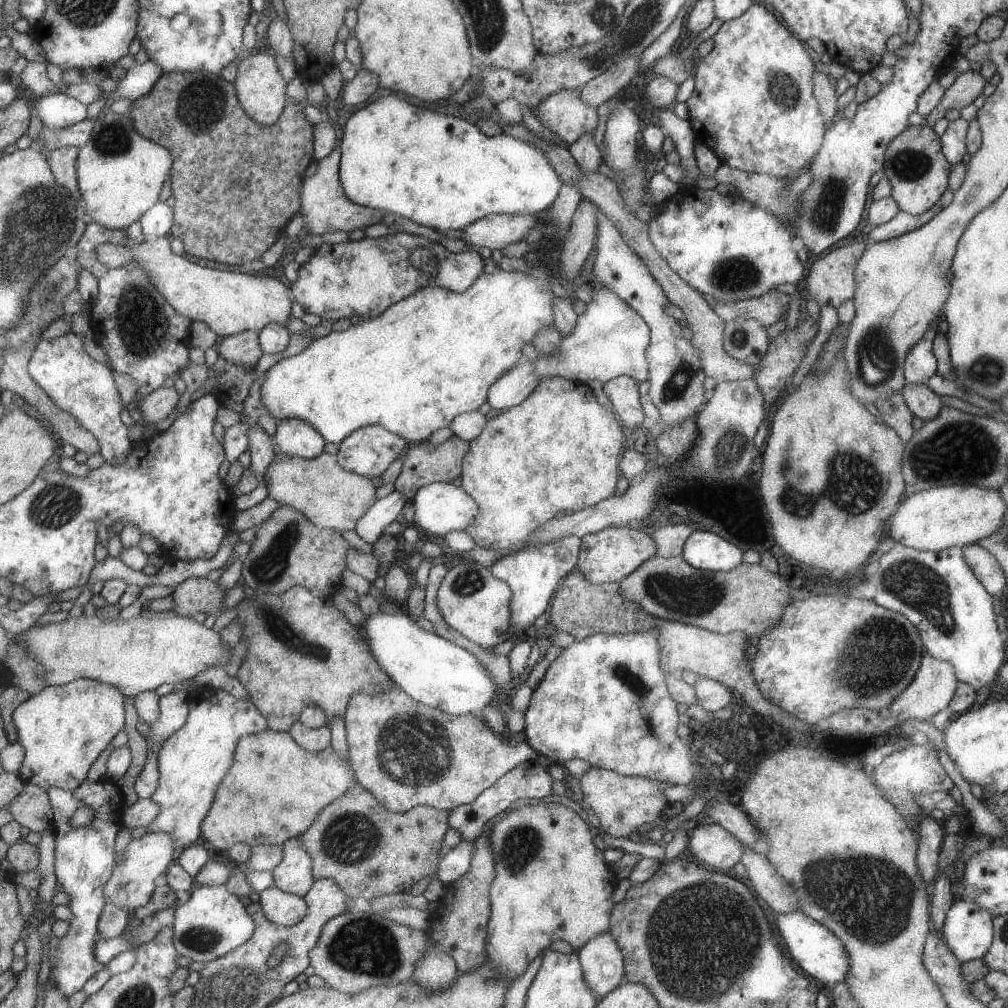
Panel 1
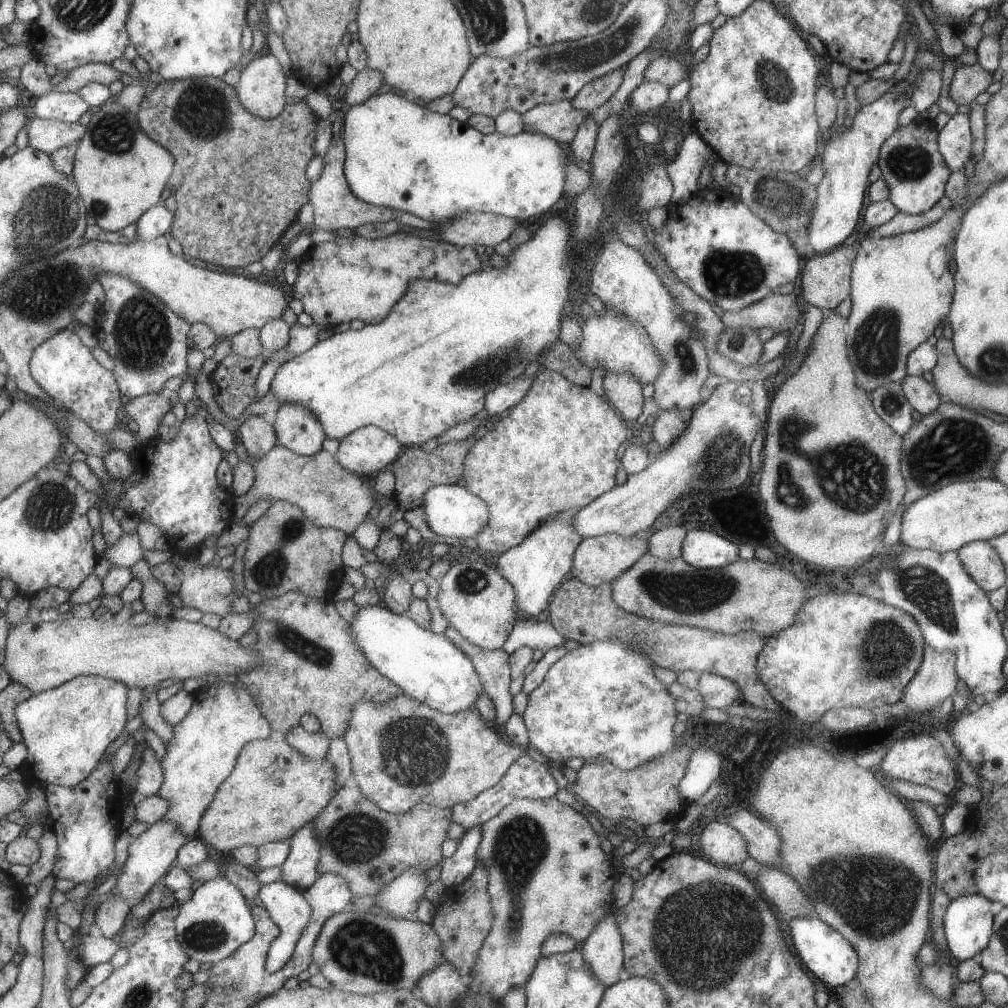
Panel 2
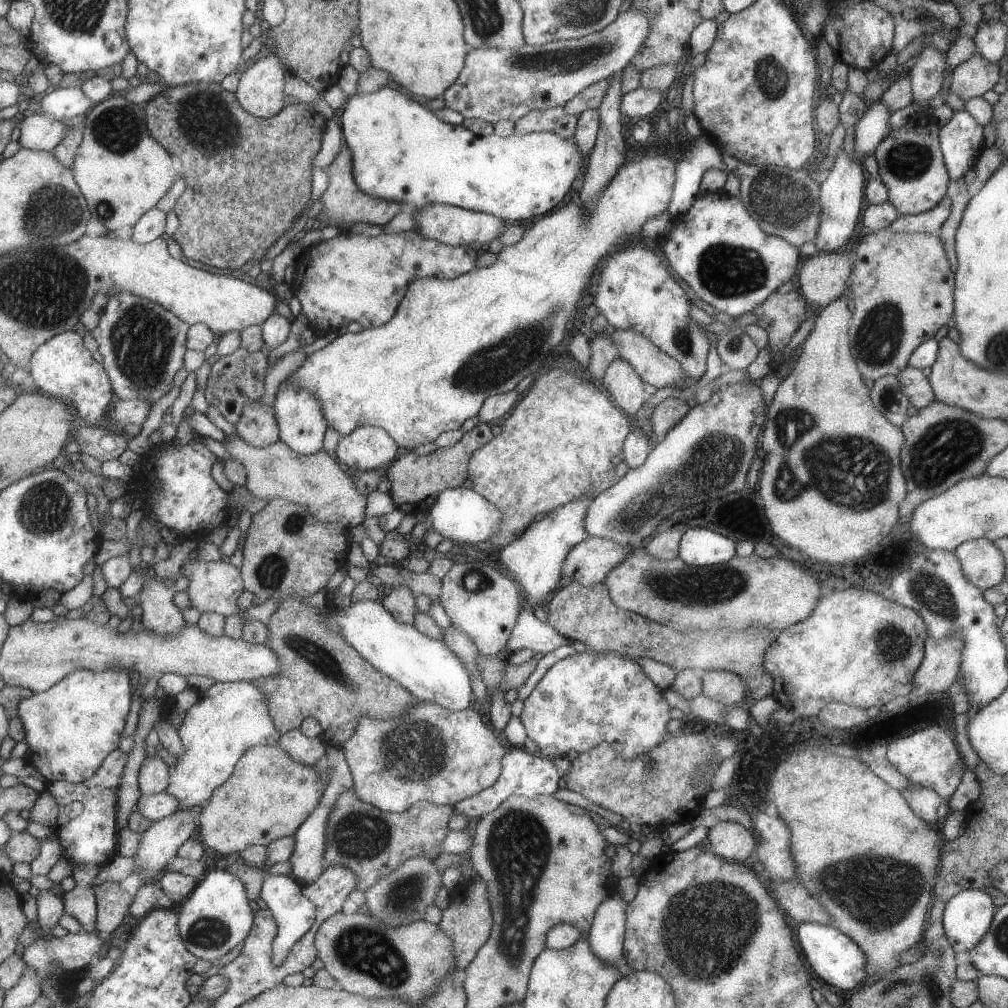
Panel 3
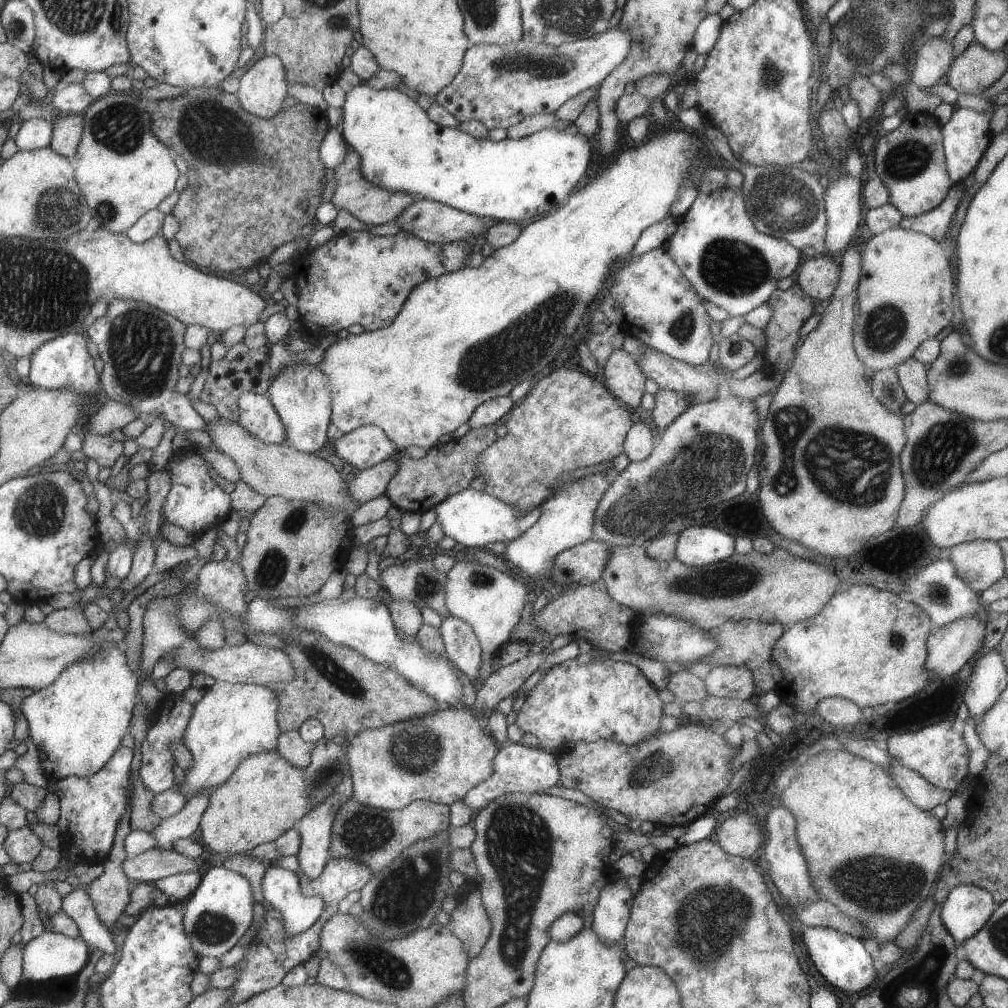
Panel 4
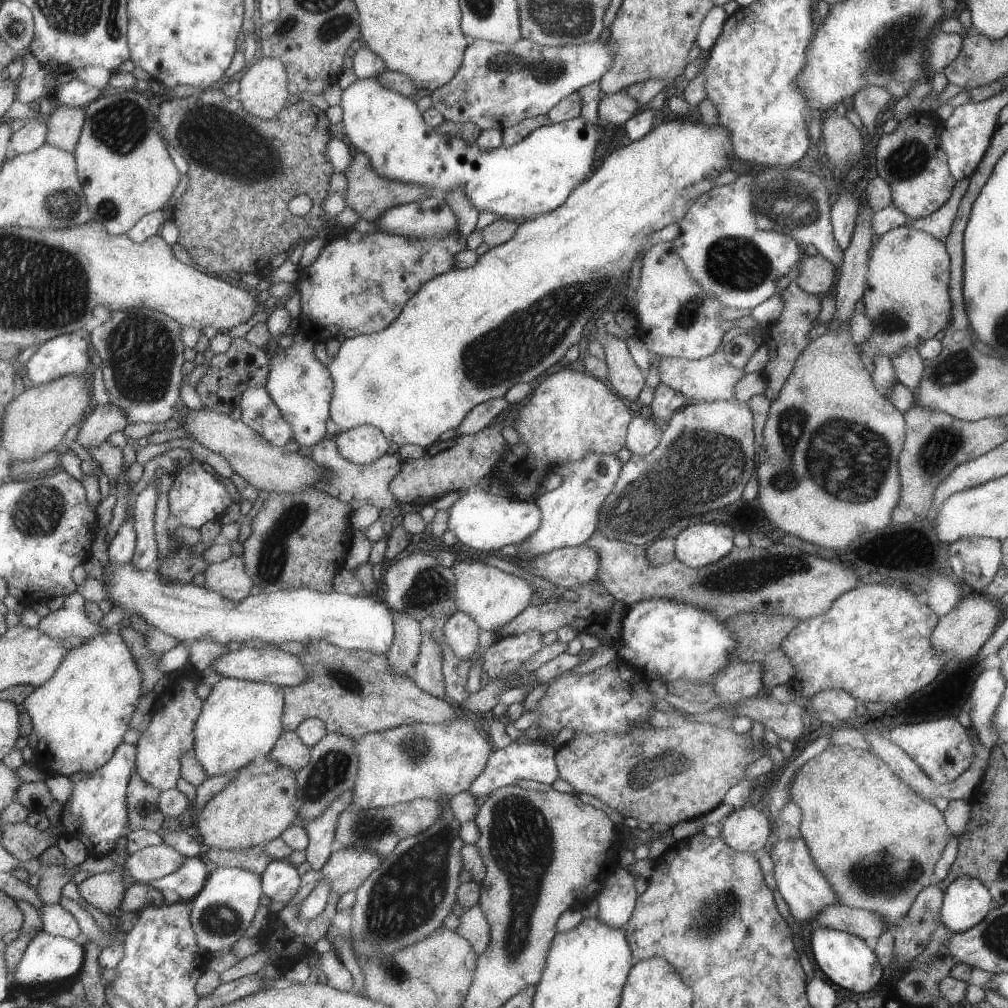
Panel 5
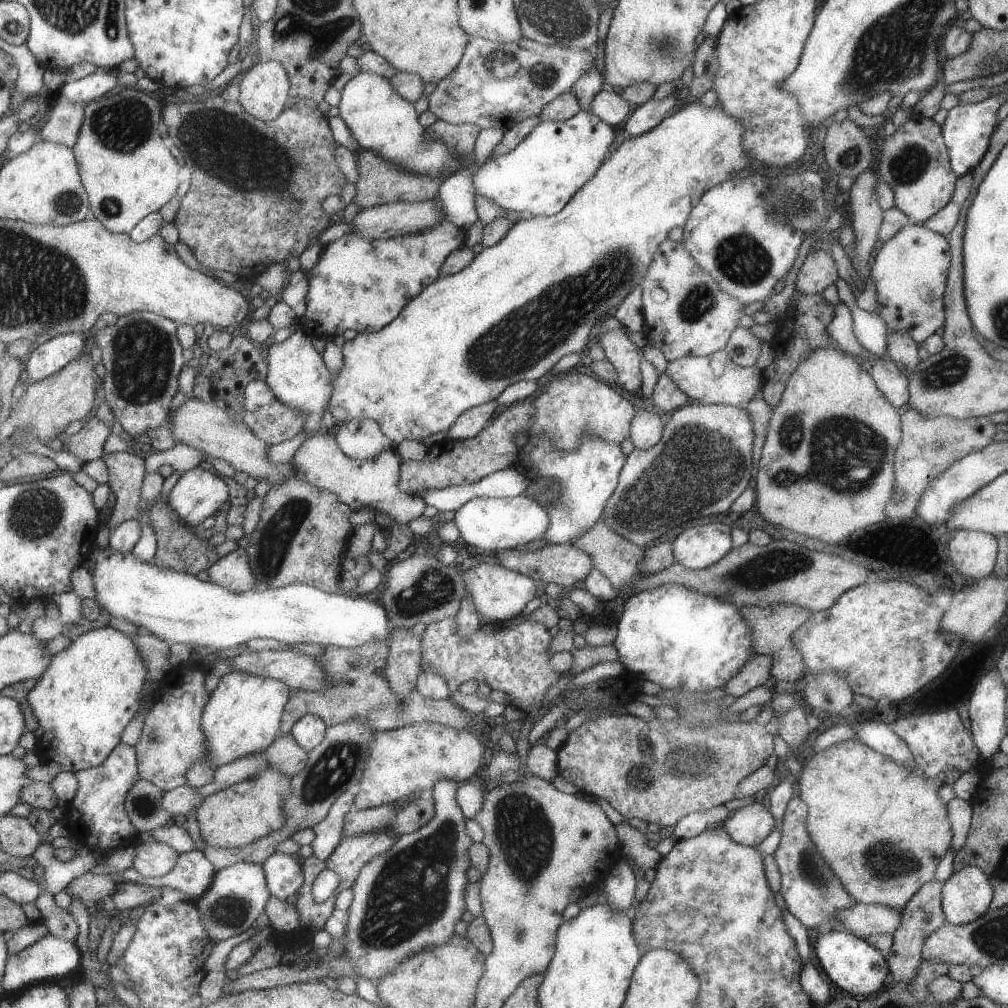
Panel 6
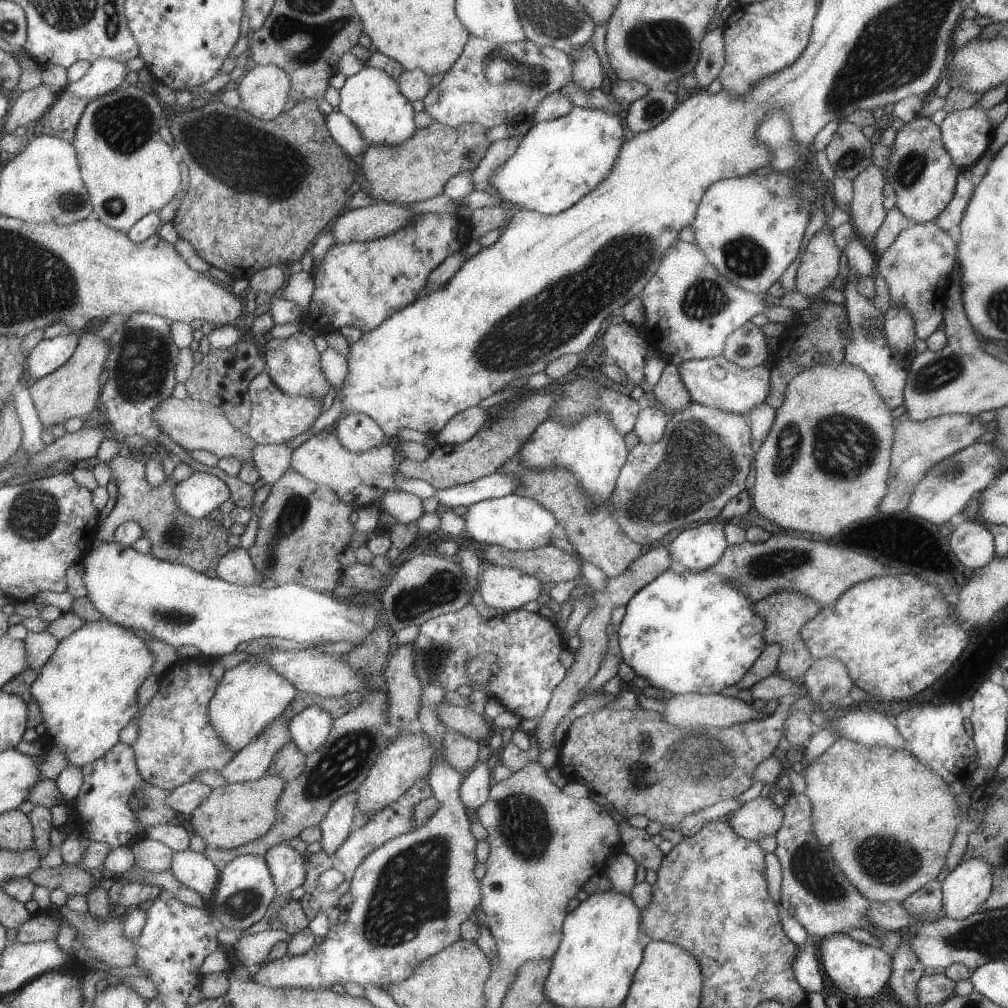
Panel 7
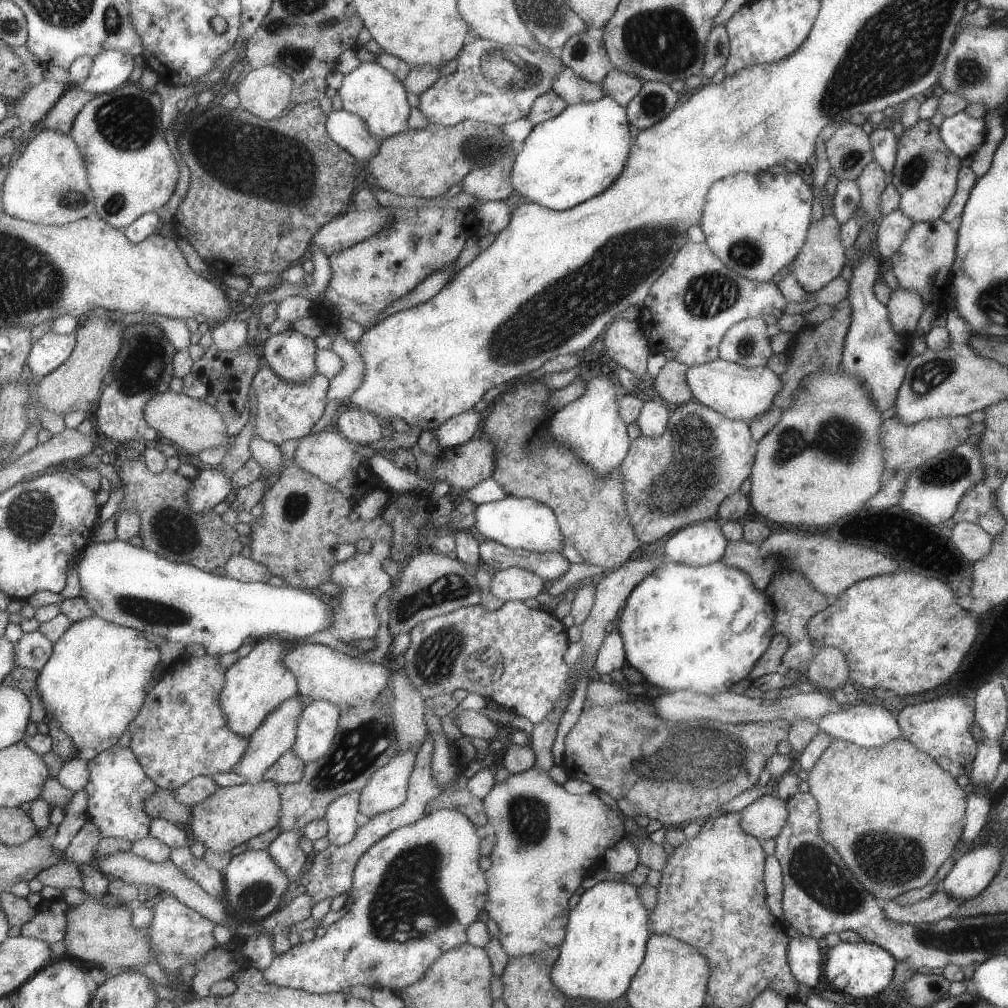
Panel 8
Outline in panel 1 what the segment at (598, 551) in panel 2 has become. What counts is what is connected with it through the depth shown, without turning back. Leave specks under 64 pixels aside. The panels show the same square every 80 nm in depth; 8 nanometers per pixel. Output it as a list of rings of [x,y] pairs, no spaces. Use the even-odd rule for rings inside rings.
[[[607,526],[595,534],[581,537],[580,560],[577,570],[592,584],[620,583],[627,574],[631,574],[637,566],[656,555],[657,544],[652,536],[647,536],[638,527]]]

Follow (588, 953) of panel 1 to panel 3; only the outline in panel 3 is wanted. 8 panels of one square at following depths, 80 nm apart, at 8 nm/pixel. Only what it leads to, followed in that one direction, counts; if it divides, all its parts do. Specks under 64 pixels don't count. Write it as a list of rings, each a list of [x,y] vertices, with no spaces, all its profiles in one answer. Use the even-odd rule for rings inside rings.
[[[617,893],[605,898],[585,935],[593,954],[612,965],[623,954],[625,907]]]

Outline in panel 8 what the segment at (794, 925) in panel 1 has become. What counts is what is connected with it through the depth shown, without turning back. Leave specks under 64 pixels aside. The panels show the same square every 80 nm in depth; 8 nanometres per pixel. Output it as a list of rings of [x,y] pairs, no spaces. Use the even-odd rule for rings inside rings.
[[[840,941],[836,946],[823,950],[823,954],[826,956],[825,963],[822,963],[823,974],[846,1000],[863,1004],[866,998],[879,996],[879,992],[883,992],[892,982],[895,960],[880,946],[865,941],[852,944]]]

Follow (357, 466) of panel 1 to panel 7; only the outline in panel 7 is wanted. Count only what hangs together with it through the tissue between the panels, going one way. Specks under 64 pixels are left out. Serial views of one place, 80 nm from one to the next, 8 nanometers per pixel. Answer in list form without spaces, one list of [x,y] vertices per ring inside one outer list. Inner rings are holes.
[[[367,413],[342,414],[338,419],[336,434],[346,449],[356,453],[379,447],[389,439],[380,423]]]

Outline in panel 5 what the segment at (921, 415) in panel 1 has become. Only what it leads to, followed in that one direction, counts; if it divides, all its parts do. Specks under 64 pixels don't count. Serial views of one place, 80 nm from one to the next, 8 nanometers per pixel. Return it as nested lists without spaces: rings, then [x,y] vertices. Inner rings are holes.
[[[907,347],[906,350],[895,353],[890,362],[894,370],[894,378],[913,394],[924,370],[922,358],[916,347]]]

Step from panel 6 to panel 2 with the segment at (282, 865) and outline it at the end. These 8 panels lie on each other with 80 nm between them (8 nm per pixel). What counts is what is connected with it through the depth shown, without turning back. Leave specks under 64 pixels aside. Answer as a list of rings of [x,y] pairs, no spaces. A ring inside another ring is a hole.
[[[277,879],[275,882],[263,885],[259,890],[258,898],[260,899],[263,908],[269,912],[269,916],[275,924],[279,926],[281,934],[271,942],[269,952],[267,952],[267,962],[265,962],[265,970],[269,974],[274,974],[281,970],[281,968],[289,961],[292,954],[295,952],[296,943],[303,935],[303,930],[307,929],[309,920],[313,915],[313,908],[307,901],[304,893],[299,892],[297,888],[281,882]]]

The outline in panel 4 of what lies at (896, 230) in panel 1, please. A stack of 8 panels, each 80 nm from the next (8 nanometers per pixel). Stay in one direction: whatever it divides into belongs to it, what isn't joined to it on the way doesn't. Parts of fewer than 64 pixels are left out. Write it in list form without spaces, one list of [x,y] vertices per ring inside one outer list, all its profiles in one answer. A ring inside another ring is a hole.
[[[963,182],[955,183],[948,190],[944,201],[940,202],[935,209],[914,217],[903,217],[899,221],[898,226],[905,230],[912,230],[928,235],[933,239],[937,239],[937,242],[944,240],[952,222],[953,213],[964,191],[965,186]]]

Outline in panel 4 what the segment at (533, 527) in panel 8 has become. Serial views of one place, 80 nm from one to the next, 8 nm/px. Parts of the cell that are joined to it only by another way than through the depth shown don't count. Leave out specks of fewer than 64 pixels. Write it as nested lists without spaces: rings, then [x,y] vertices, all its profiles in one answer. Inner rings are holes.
[[[471,487],[449,495],[444,501],[435,503],[434,506],[437,513],[437,520],[449,538],[452,538],[455,542],[463,546],[470,546],[481,550],[485,550],[484,546],[491,544],[491,542],[503,542],[507,544],[507,542],[515,540],[528,528],[535,525],[541,516],[541,511],[538,508],[518,514],[514,506],[508,505],[501,499],[495,498],[486,492],[474,490]]]

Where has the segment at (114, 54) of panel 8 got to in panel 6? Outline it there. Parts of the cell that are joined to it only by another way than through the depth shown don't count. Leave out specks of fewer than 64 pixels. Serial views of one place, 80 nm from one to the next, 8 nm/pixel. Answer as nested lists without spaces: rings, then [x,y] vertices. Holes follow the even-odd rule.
[[[99,67],[92,75],[63,84],[57,91],[60,98],[88,104],[105,96],[119,84],[118,68]]]

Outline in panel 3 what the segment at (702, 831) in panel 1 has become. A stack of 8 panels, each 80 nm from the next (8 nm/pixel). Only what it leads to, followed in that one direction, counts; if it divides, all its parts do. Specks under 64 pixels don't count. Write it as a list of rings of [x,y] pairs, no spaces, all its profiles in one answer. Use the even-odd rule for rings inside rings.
[[[735,821],[718,822],[708,829],[705,840],[721,858],[737,862],[751,859],[756,848],[752,832]]]

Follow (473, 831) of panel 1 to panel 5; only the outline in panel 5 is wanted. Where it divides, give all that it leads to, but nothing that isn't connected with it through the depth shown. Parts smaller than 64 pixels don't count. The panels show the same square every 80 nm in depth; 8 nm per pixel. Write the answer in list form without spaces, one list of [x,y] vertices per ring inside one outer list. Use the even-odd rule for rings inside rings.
[[[540,740],[533,744],[525,741],[516,744],[511,741],[506,747],[495,749],[486,760],[483,770],[477,775],[477,778],[471,782],[468,791],[478,802],[487,798],[498,788],[507,785],[516,785],[515,780],[533,780],[533,782],[542,782],[551,784],[558,777],[558,768],[554,759],[555,749],[550,744],[542,744]]]

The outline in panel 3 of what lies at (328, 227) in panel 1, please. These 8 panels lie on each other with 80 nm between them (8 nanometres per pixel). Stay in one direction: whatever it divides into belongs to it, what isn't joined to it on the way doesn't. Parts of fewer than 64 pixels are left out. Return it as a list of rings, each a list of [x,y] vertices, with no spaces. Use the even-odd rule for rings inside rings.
[[[349,145],[345,146],[337,155],[333,164],[326,168],[325,173],[328,177],[328,187],[319,198],[323,208],[315,219],[315,223],[318,226],[340,226],[341,223],[371,223],[372,225],[383,227],[406,208],[403,203],[374,197],[358,185],[354,177],[354,158]]]

